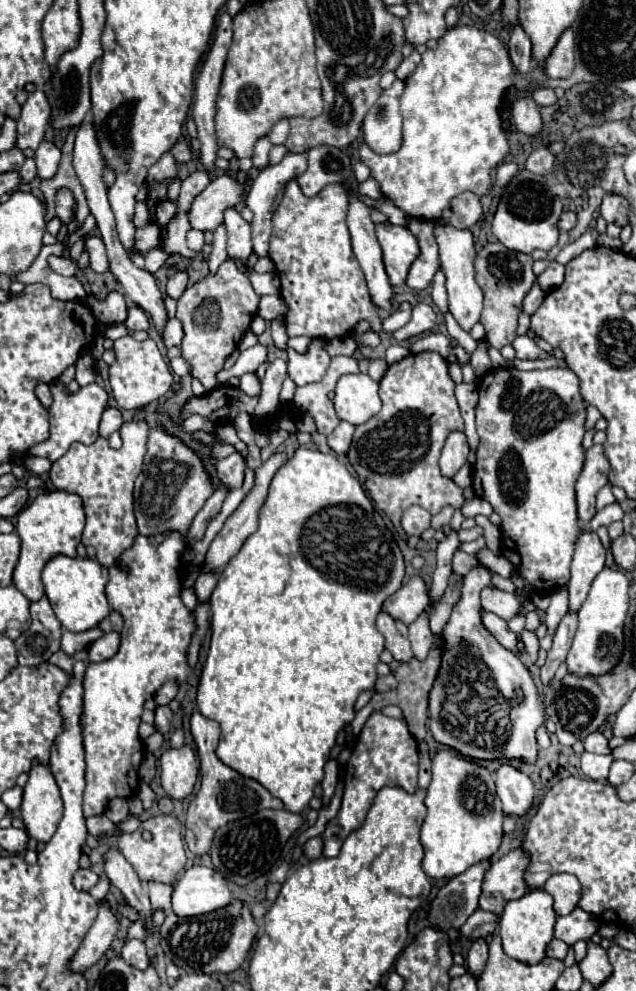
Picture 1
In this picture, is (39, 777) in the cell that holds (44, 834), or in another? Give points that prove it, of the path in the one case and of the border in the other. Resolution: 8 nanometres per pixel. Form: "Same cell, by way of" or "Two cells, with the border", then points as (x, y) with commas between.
Same cell, by way of (42, 833), (41, 802)

